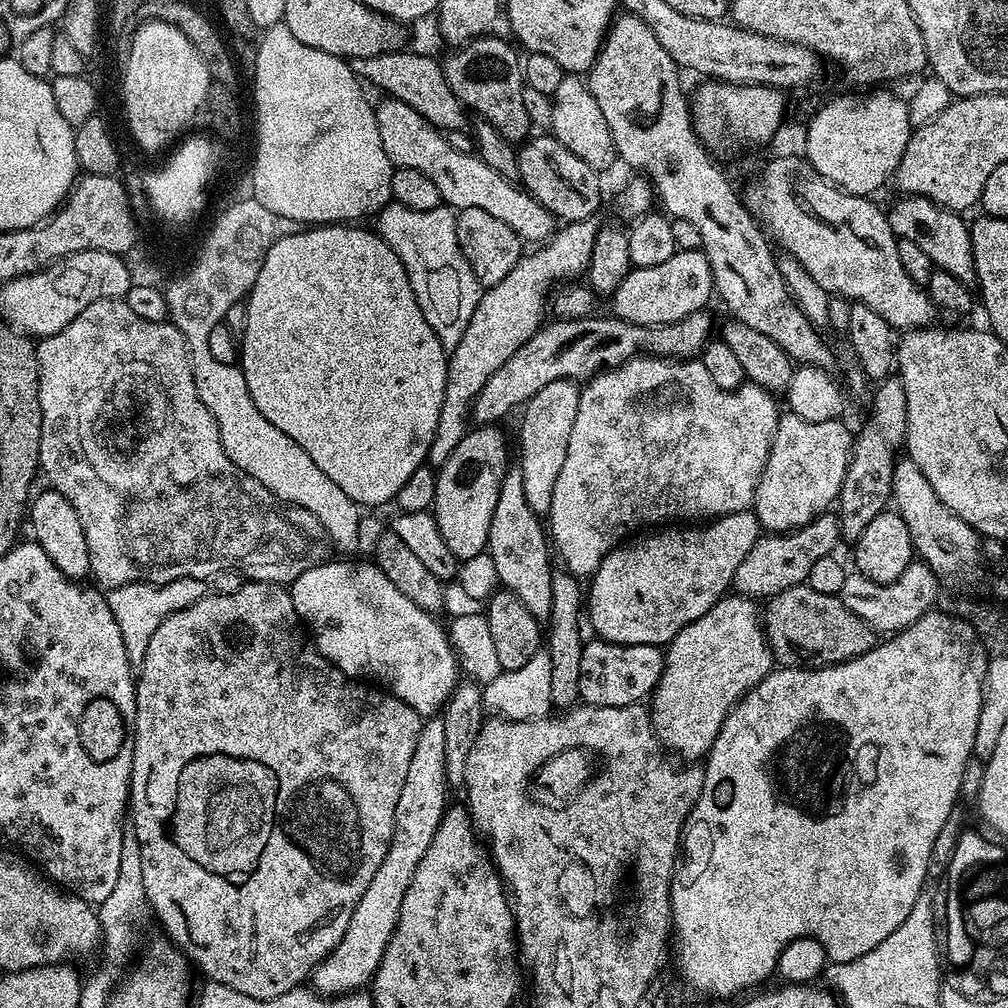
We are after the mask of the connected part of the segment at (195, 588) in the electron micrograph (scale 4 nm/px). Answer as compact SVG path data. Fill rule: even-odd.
M219 572L217 576L208 580L195 580L185 576L182 580L166 582L165 584L127 584L117 588L107 589L108 605L110 614L114 614L114 622L118 622L118 630L122 634L122 642L126 645L128 661L134 666L140 665L146 658L146 646L150 646L150 638L154 630L170 618L178 610L186 610L186 606L194 606L202 597L209 595L211 591L217 596L222 594L234 594L241 586L242 577L239 572Z

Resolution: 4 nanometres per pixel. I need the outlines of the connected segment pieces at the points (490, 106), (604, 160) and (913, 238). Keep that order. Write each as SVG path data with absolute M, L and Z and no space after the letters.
M496 34L480 36L469 44L461 44L455 50L449 51L452 53L443 58L442 65L450 90L469 113L477 112L475 115L490 122L490 126L494 126L494 130L498 130L502 138L523 142L530 136L526 102L522 102L526 85L521 57L516 57L517 49L509 44L499 40Z
M566 74L550 99L554 110L551 135L555 136L558 142L562 142L562 146L566 146L570 154L582 158L582 162L586 162L586 166L590 166L597 174L603 173L603 168L610 167L612 163L617 163L610 126L606 126L606 118L602 115L594 94L590 94L587 83L579 75Z
M904 194L896 199L900 200L894 201L892 205L887 205L886 208L892 233L901 240L915 242L929 256L930 262L939 271L954 274L954 278L958 278L958 282L963 284L975 285L976 271L974 270L974 258L972 257L972 230L969 221L967 219L964 221L965 217L961 213L951 212L950 209L942 207L941 204L934 203L933 200L925 196L909 196Z

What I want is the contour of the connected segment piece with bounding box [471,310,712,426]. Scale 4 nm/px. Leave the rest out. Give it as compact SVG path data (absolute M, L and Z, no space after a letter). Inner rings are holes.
M703 310L692 313L668 325L636 325L634 322L621 320L613 314L607 314L607 316L592 314L587 319L580 320L553 319L553 324L545 323L513 356L506 358L506 362L502 362L502 366L498 366L494 374L490 374L486 386L482 386L482 390L476 396L476 401L472 404L471 419L480 426L495 425L515 404L516 407L524 405L530 398L534 398L534 394L538 394L538 390L542 390L542 386L550 382L559 380L587 382L607 369L622 366L628 360L635 360L638 354L661 358L695 357L703 349L710 336L708 331L712 328L712 316L709 312Z

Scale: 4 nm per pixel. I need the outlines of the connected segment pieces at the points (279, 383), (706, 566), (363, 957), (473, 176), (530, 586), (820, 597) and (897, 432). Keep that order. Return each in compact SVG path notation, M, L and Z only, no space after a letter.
M348 222L308 226L298 234L290 234L270 246L270 250L262 262L262 270L258 270L258 278L246 297L248 305L246 310L246 330L238 340L240 349L238 367L244 372L246 386L250 389L250 398L254 398L254 406L258 406L258 410L262 410L262 414L267 420L274 422L274 426L278 426L278 430L282 430L282 434L294 438L294 442L298 442L298 446L302 446L302 450L306 450L306 454L310 454L310 458L314 458L314 466L318 466L318 470L322 470L322 474L326 474L326 478L330 478L330 482L334 482L334 486L339 486L342 489L342 494L346 494L358 505L367 506L367 504L384 504L387 500L388 503L395 501L398 490L402 490L402 485L406 482L406 478L410 478L410 474L414 474L414 470L425 467L428 459L428 448L434 442L434 430L438 430L438 414L442 410L444 391L448 381L449 353L442 346L442 342L438 342L438 334L434 334L434 330L430 330L430 322L426 322L426 318L422 314L422 306L418 306L418 298L414 298L414 290L410 286L408 275L398 258L398 254L394 254L394 250L390 250L390 246L386 246L386 242L375 231L367 232L364 228L356 227L360 226L353 226Z
M755 511L735 512L734 514L726 514L718 516L715 520L697 523L695 526L664 526L659 530L652 530L649 536L641 535L639 538L629 539L618 548L606 554L606 558L602 558L602 562L598 566L598 570L590 577L589 586L586 588L586 620L592 623L592 628L597 637L601 640L609 640L615 644L658 644L666 646L673 638L679 634L684 627L690 622L694 622L698 618L702 618L702 614L706 614L706 610L710 610L710 606L714 606L732 588L732 579L736 577L738 566L742 562L742 558L746 558L746 554L750 554L750 546L754 546L754 542L762 534L760 519L756 516Z
M428 718L421 723L420 733L418 734L418 746L414 750L414 754L410 758L410 767L406 770L406 782L402 782L402 794L398 794L398 810L394 810L394 834L390 846L386 850L386 858L382 858L382 866L378 866L378 874L374 874L370 886L366 886L366 894L362 894L362 898L352 909L350 918L350 926L346 926L346 934L342 934L342 942L338 942L338 946L334 946L334 950L324 961L316 968L310 977L310 984L315 991L325 996L343 996L346 992L358 992L367 989L372 983L372 976L378 970L378 966L382 962L382 954L386 954L386 946L390 942L390 938L396 929L398 922L398 914L402 910L402 898L406 898L406 890L410 886L410 882L414 878L414 870L418 870L418 862L422 862L422 854L426 854L426 850L430 850L430 842L434 842L434 834L438 830L438 826L442 822L446 809L449 807L448 801L450 789L448 787L448 779L446 778L446 726L443 719Z
M384 98L381 104L377 103L375 105L375 109L378 135L382 137L382 150L386 150L386 158L390 158L393 169L405 168L406 170L418 170L422 174L426 174L426 177L430 178L430 181L434 182L438 188L441 201L447 207L453 210L461 208L486 210L486 214L500 219L501 222L506 222L506 226L510 226L510 230L514 230L514 234L518 234L521 241L524 242L528 242L528 240L543 242L553 234L554 217L552 213L547 212L523 187L502 178L502 174L497 174L495 170L490 170L490 166L486 166L486 162L482 162L479 156L472 152L454 150L454 146L450 146L447 135L441 129L435 128L422 114L418 114L418 110L406 106L406 102L391 98Z
M509 467L508 473L502 478L498 506L494 506L494 518L490 518L486 551L490 558L494 558L500 588L514 593L518 602L522 602L522 606L526 606L526 610L530 610L536 620L548 621L552 617L556 597L556 585L552 583L554 556L550 551L550 540L541 517L534 510L530 510L530 502L526 502L519 467Z
M806 582L798 586L790 586L790 590L782 590L782 594L771 597L763 605L762 623L764 637L767 638L768 645L772 648L773 657L781 665L790 668L825 668L831 664L841 664L866 654L878 642L876 629L862 622L858 614L846 610L839 596L818 594L818 590L814 590Z
M899 375L887 376L885 380L875 385L876 393L872 396L872 417L861 426L860 432L855 433L846 478L840 487L838 501L838 519L840 522L840 534L845 541L854 542L878 518L878 514L889 507L892 498L892 483L894 482L894 466L898 459L896 447L904 444L904 432L906 431L906 390L902 386Z

